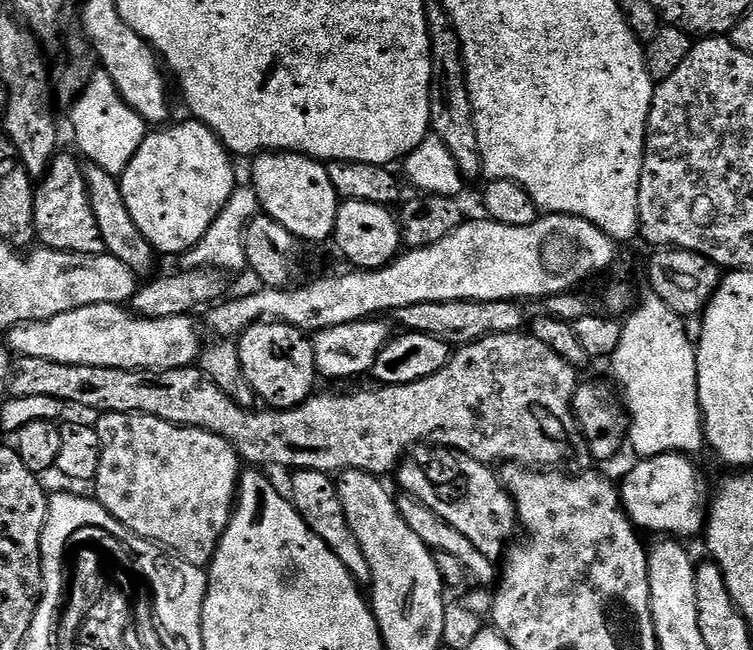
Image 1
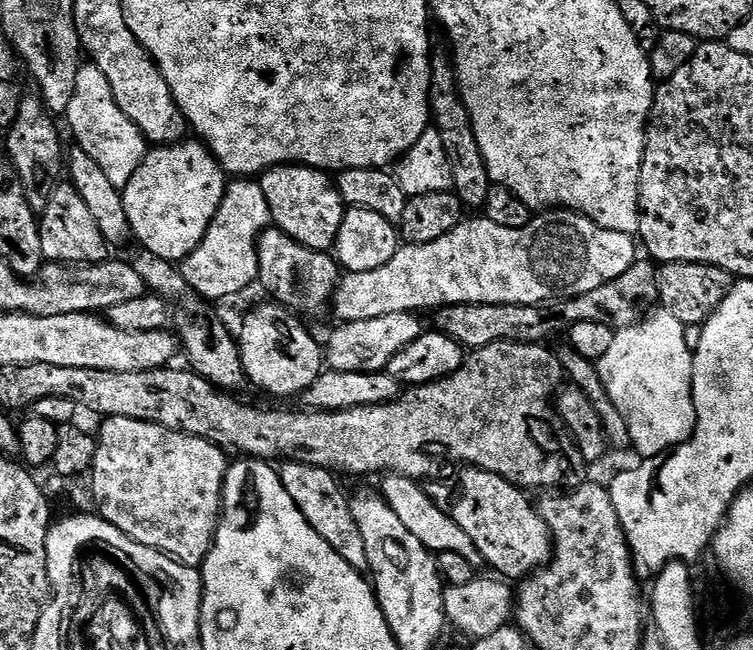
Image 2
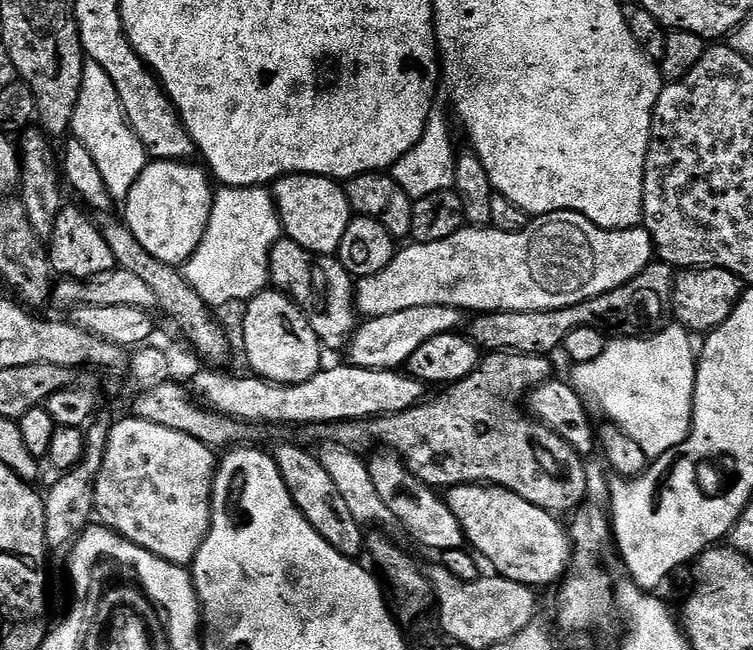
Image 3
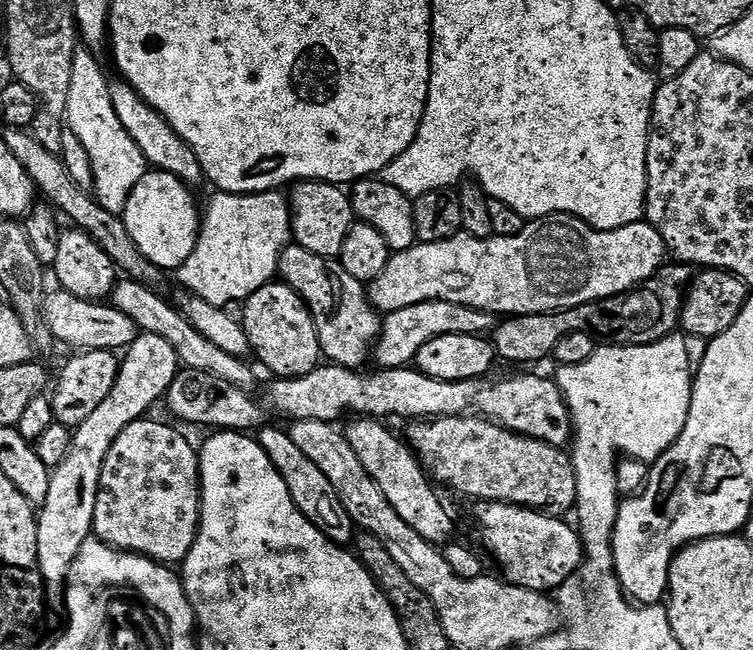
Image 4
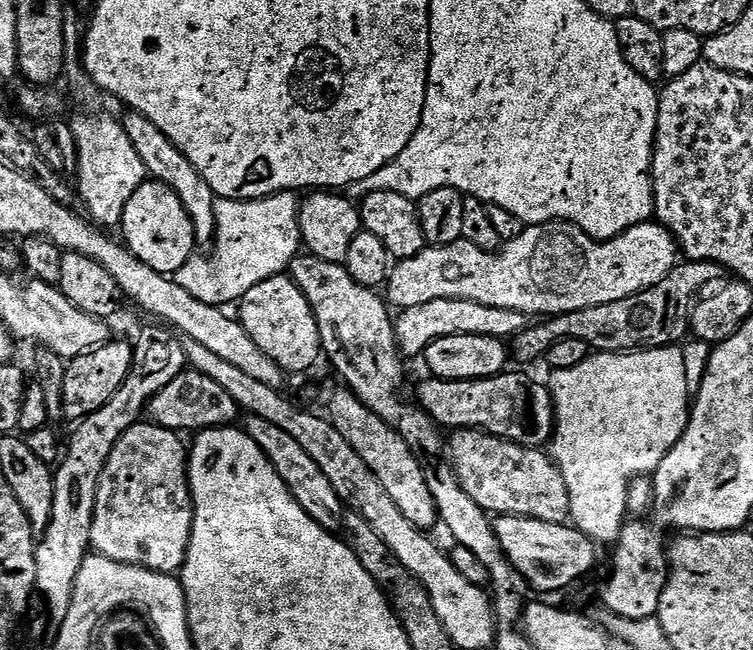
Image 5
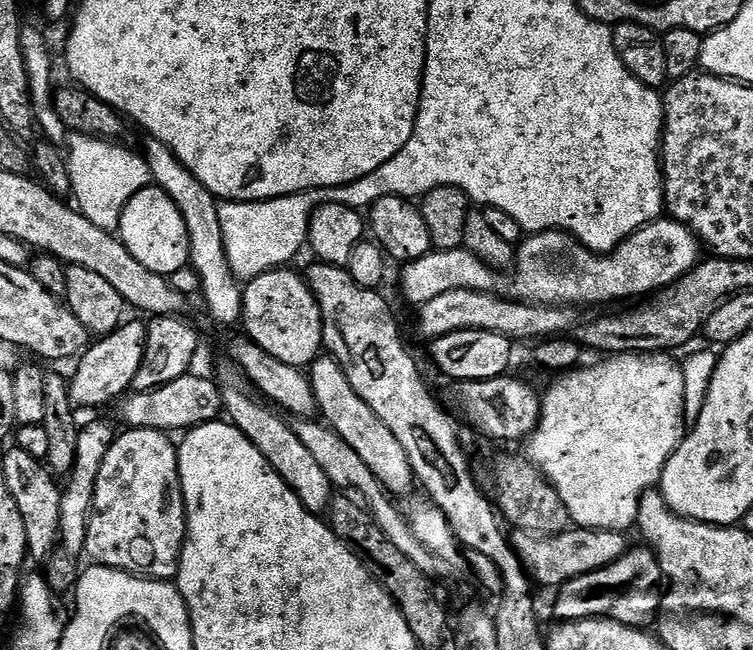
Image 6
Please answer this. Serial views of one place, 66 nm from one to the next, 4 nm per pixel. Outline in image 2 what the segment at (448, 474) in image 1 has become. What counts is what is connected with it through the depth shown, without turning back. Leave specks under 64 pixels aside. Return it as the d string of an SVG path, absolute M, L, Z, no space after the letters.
M471 466L459 470L460 477L453 484L429 483L428 493L449 518L458 522L466 534L470 534L474 546L482 554L484 564L496 571L493 573L509 581L520 582L550 563L554 551L552 531L534 504L524 497L527 495L498 474L483 472Z

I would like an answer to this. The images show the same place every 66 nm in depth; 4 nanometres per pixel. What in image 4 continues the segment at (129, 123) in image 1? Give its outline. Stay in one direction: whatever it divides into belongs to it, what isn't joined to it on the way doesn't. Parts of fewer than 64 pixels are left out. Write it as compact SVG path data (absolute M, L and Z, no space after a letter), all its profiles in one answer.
M77 47L74 54L74 74L70 74L70 98L66 117L67 131L73 132L86 146L90 154L90 166L94 170L92 188L96 201L106 210L117 214L123 213L124 203L130 198L134 186L144 177L146 161L138 142L126 134L114 102L110 102L110 82L104 78L100 64L87 48Z

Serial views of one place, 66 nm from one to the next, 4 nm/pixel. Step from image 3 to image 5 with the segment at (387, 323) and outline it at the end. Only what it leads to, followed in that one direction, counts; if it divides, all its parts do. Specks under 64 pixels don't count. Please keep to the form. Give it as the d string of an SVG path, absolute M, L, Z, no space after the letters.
M438 298L434 302L426 302L422 306L410 306L403 309L395 317L396 325L396 345L400 347L401 353L405 357L416 356L423 357L425 348L428 348L434 342L438 342L438 338L446 338L447 336L485 336L486 338L498 338L507 341L509 338L519 334L521 330L528 327L530 320L524 313L518 310L498 310L498 306L482 306L482 302L470 302L462 298Z

